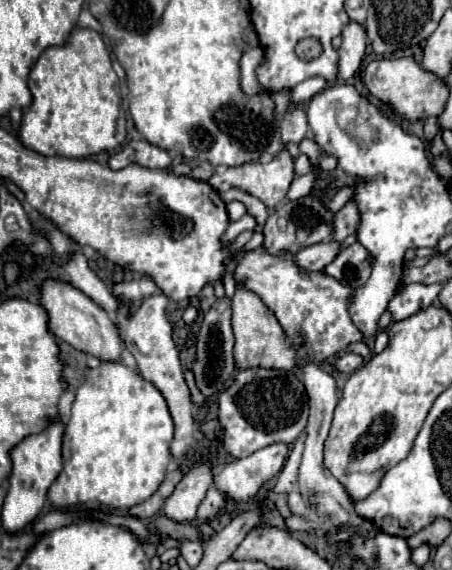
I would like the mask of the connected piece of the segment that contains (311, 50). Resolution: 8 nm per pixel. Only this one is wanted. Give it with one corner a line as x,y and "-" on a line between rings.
303,39
299,43
299,57
305,59
305,61
311,61
311,59
317,59
321,55
323,47
317,39

